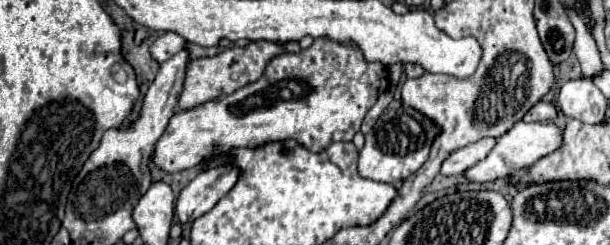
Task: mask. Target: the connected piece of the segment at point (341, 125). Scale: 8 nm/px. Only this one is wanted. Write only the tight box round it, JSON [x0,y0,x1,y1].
[152,36,388,174]

